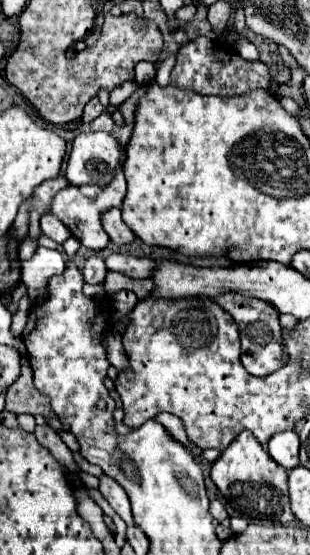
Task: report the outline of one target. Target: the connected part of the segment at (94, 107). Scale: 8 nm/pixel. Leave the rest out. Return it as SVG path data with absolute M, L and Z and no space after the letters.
M94 97L88 105L86 105L86 109L84 109L84 113L82 113L82 121L84 123L90 123L90 121L94 121L100 113L104 111L104 107L102 107L102 103Z

